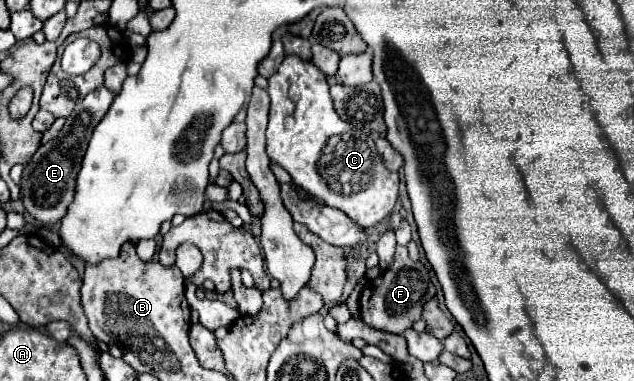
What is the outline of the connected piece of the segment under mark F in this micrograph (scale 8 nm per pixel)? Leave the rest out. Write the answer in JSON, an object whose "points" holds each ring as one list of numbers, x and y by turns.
{"points":[[397,246,393,266,385,270,381,276,377,276,375,280,367,280,361,290,361,298,359,298,361,320,375,330,403,334,417,320,421,320,423,302,427,302,427,298,431,300,433,296,435,296,435,286,431,284,425,266,421,262,413,262,405,246]]}

